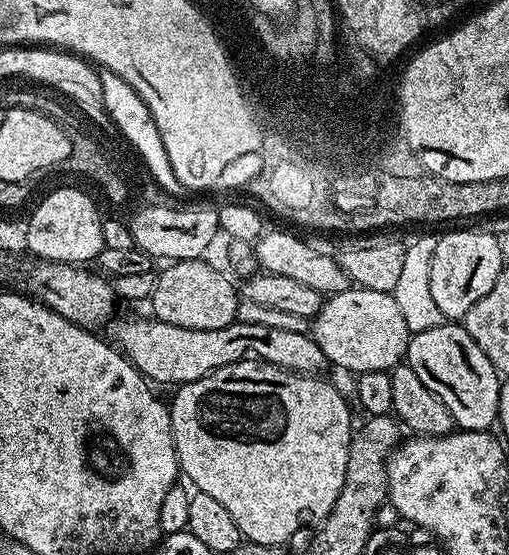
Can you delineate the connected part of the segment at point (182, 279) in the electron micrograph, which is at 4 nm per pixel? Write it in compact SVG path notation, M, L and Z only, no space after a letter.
M206 258L176 260L157 273L148 301L148 307L154 311L153 319L184 326L184 330L220 330L238 320L239 289L208 261Z

